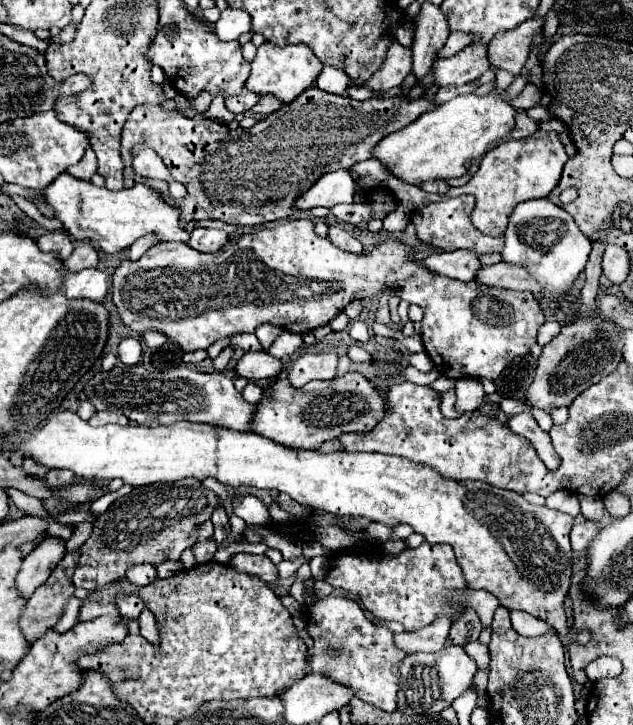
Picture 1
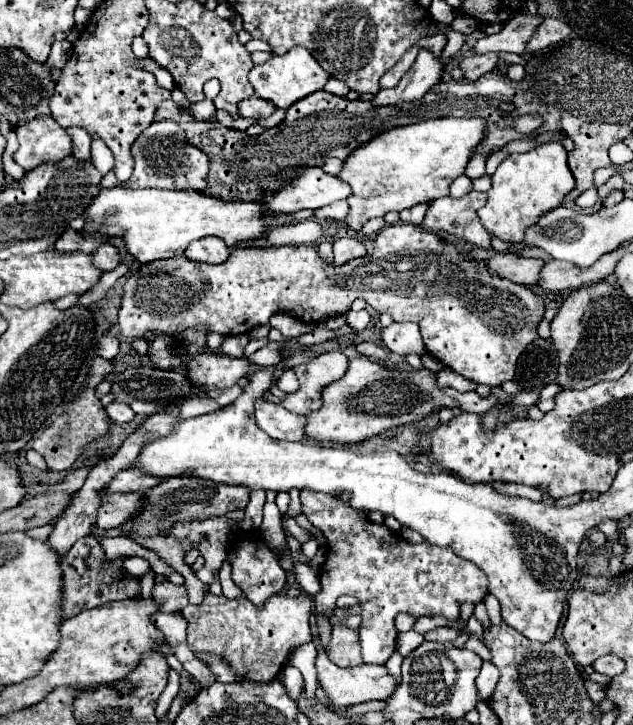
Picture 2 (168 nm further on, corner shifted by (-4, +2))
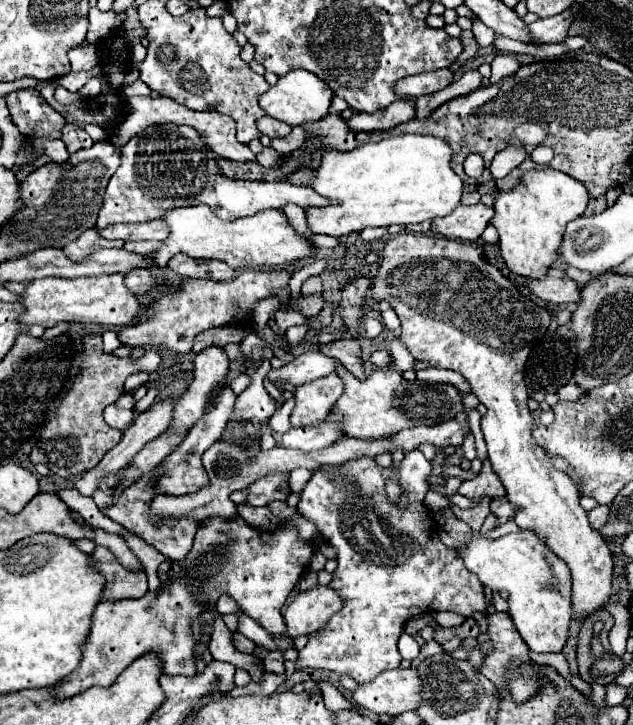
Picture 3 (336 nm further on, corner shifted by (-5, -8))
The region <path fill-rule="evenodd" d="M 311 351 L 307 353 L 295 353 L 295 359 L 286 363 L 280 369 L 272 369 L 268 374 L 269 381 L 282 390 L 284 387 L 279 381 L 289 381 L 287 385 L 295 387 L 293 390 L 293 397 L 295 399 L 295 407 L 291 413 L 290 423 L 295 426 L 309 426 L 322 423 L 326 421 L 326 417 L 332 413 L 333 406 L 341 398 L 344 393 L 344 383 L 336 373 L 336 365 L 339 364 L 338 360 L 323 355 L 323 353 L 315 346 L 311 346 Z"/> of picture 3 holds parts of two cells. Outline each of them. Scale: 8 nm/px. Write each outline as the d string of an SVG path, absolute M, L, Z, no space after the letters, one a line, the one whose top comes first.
M311 346L311 351L307 353L295 353L295 359L286 363L285 366L280 369L272 369L268 374L269 381L282 390L284 387L279 381L289 381L287 385L290 387L300 387L302 383L308 383L308 381L314 381L330 375L330 373L336 372L336 365L339 364L338 360L323 355L323 353L315 346Z
M336 372L325 377L302 383L293 392L295 407L290 423L295 426L309 426L326 421L333 406L344 393L344 383Z

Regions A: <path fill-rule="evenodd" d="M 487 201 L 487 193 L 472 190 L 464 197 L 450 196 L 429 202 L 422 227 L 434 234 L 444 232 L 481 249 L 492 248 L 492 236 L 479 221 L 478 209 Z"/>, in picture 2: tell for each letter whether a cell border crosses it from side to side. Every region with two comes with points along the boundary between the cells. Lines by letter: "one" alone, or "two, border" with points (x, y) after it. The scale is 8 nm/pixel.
A: one

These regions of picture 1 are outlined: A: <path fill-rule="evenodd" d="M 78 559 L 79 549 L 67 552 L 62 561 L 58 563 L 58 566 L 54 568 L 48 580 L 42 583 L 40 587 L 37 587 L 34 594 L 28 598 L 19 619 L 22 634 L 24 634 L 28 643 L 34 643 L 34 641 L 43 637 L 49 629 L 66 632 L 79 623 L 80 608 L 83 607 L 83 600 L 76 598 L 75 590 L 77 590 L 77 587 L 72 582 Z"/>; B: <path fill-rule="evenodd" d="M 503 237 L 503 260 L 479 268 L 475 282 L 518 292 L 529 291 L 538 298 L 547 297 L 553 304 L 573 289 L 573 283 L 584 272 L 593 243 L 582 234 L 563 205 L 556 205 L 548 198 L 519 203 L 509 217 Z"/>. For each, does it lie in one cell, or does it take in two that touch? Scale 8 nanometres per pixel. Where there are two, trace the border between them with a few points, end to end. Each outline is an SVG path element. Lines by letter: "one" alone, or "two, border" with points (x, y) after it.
A: two, border (75, 596), (65, 605), (61, 617), (53, 628)
B: two, border (503, 260), (508, 263), (517, 263), (524, 266), (541, 287), (541, 296)

